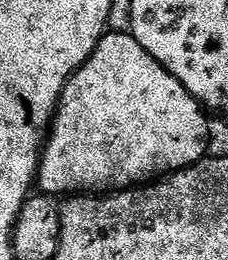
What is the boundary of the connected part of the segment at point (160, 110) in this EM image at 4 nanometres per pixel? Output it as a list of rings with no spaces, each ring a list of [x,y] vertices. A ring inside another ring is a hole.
[[[108,31],[98,40],[96,51],[92,51],[90,58],[71,75],[69,81],[66,82],[64,91],[58,97],[54,120],[50,122],[48,136],[40,154],[36,178],[37,188],[46,195],[59,195],[58,193],[66,193],[62,195],[94,195],[99,191],[121,191],[141,187],[163,175],[177,173],[179,169],[195,165],[196,162],[207,156],[206,136],[210,133],[210,125],[206,122],[206,116],[208,116],[207,110],[199,105],[198,100],[163,65],[156,63],[156,59],[152,59],[152,55],[148,55],[148,51],[144,51],[144,47],[140,47],[140,43],[136,43],[136,39],[129,31],[125,33]]]

